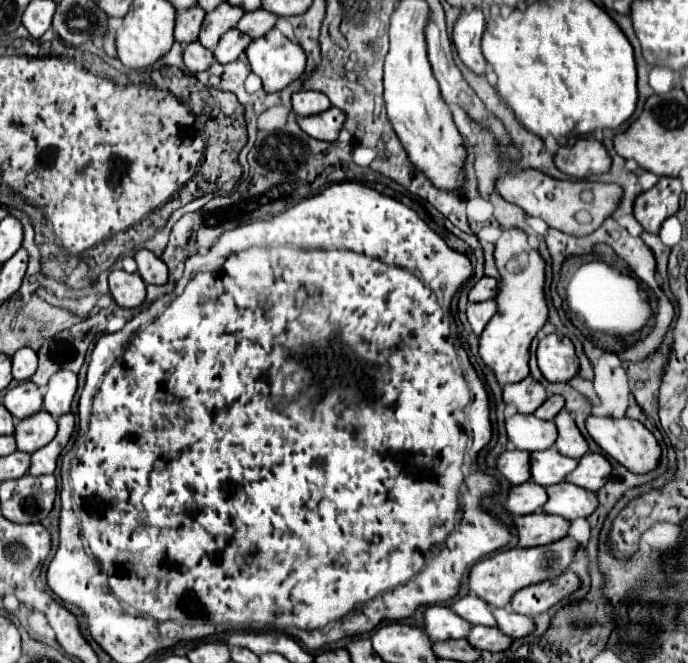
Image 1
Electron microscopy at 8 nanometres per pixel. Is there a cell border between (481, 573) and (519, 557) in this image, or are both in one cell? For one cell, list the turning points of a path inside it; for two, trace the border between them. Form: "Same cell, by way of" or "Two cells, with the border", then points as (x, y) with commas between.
Same cell, by way of (500, 568)

